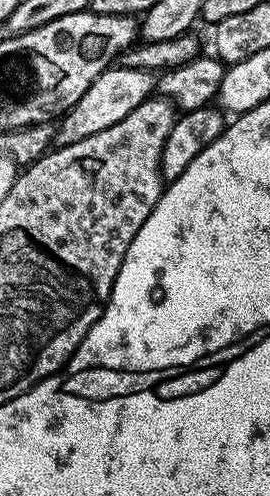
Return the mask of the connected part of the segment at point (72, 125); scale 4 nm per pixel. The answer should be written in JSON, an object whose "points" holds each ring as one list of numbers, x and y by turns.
{"points":[[114,65,106,68,97,79,79,96,77,103,70,108,68,114,60,119,55,130,55,142,57,146,75,144,75,140,87,140,87,136,95,136,95,132,103,132,103,128,111,128,111,124,119,124,127,112,135,112,139,104,151,97,155,90,155,74,152,70,140,70,139,68,127,68]]}

